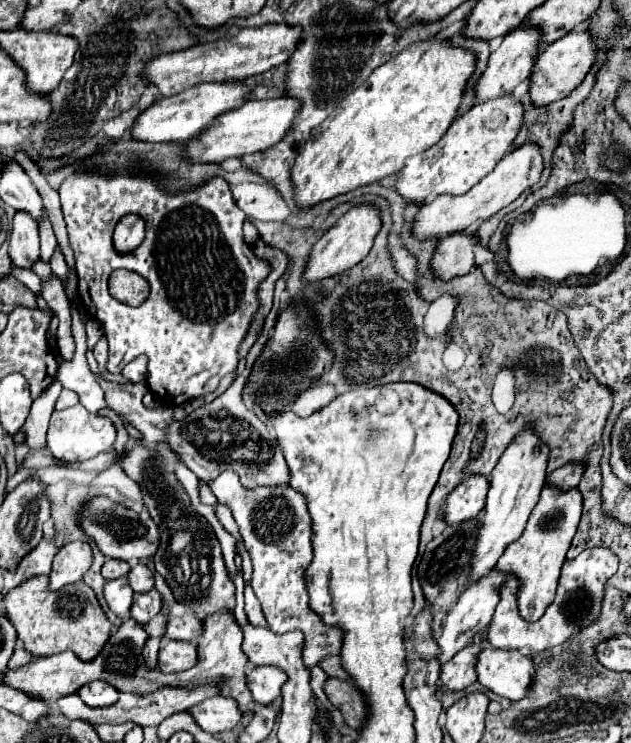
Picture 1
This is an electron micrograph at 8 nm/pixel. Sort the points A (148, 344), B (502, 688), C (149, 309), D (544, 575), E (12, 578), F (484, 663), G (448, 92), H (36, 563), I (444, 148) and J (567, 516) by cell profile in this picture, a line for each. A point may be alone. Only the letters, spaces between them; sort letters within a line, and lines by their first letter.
A C
B F
D J
E H
G
I

